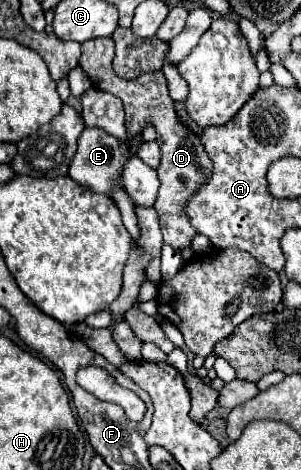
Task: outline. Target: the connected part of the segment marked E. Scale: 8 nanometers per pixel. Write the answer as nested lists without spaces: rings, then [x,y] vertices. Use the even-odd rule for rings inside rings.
[[[85,128],[77,142],[77,152],[69,164],[69,176],[83,188],[89,188],[89,190],[101,192],[101,194],[109,194],[109,190],[113,188],[113,180],[121,178],[121,170],[123,170],[123,164],[127,162],[127,158],[129,158],[129,148],[121,146],[105,130]]]

